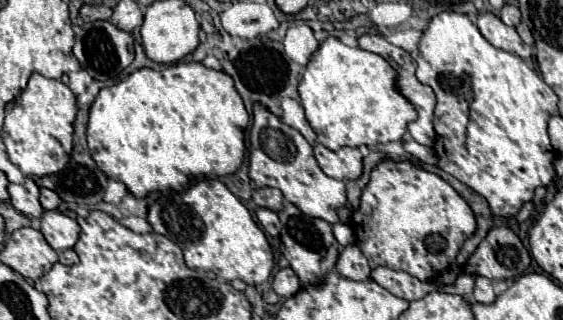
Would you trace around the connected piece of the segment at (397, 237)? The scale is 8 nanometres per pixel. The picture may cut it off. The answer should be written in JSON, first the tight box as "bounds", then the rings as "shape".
{"bounds":[351,158,477,282],"shape":[[[383,158],[371,170],[371,178],[363,188],[361,204],[351,216],[351,228],[355,232],[355,244],[359,244],[359,250],[363,252],[363,256],[367,256],[371,268],[387,266],[391,270],[409,272],[423,282],[433,282],[455,262],[463,242],[475,234],[477,222],[469,204],[437,174],[427,172],[409,160],[395,162]]]}

